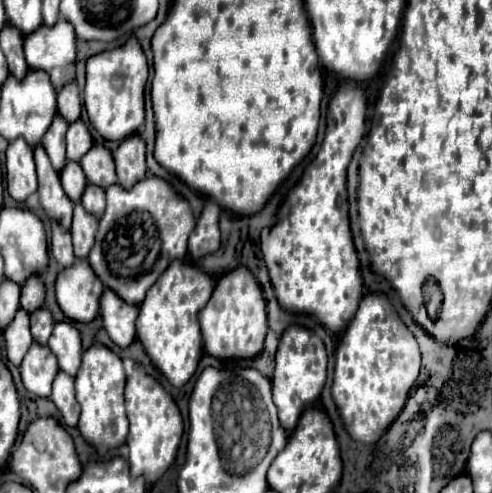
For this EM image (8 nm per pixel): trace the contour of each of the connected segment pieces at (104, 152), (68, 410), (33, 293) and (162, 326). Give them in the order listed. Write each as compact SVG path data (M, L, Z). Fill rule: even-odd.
M101 145L91 147L91 151L81 159L81 167L91 185L99 185L105 189L105 187L117 183L113 157L111 157L109 149L105 149Z
M59 371L53 381L53 393L51 393L51 401L61 411L63 421L69 427L77 427L79 413L81 413L81 407L77 405L77 399L75 399L75 385L73 383L75 383L73 377Z
M31 277L23 287L21 287L21 309L27 313L33 313L43 307L45 299L45 287L39 277Z
M173 261L169 269L149 289L139 307L137 341L141 341L151 363L167 377L173 387L183 387L197 371L203 355L203 341L199 331L199 311L207 305L213 293L213 281L207 273L185 261Z

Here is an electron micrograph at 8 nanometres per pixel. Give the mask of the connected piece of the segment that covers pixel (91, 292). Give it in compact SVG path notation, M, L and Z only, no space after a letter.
M77 259L69 269L59 273L55 289L57 303L69 319L77 323L91 323L97 317L103 285L97 281L97 275L89 269L87 261Z

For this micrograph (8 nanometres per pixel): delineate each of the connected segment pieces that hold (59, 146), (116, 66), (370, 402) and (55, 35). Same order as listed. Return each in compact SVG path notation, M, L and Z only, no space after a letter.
M57 115L49 127L49 131L43 137L43 149L47 151L53 169L57 169L57 173L65 167L65 129L69 125L63 121L61 115Z
M135 37L121 47L103 51L87 59L87 83L83 91L83 103L95 131L109 141L123 141L133 135L145 121L145 83L147 83L147 59Z
M385 295L363 297L355 319L349 323L349 327L345 329L339 341L339 347L335 353L335 379L331 389L333 401L343 419L343 425L353 441L373 445L373 441L377 441L377 437L381 437L381 433L389 429L389 425L397 419L397 415L401 413L409 397L409 389L419 375L419 363L421 363L421 353L419 353L417 341L411 335L411 331L405 327L405 323L399 319L389 299Z
M59 17L53 27L41 25L41 29L25 37L25 59L29 69L41 69L49 73L55 91L69 81L75 81L75 31L69 21Z

